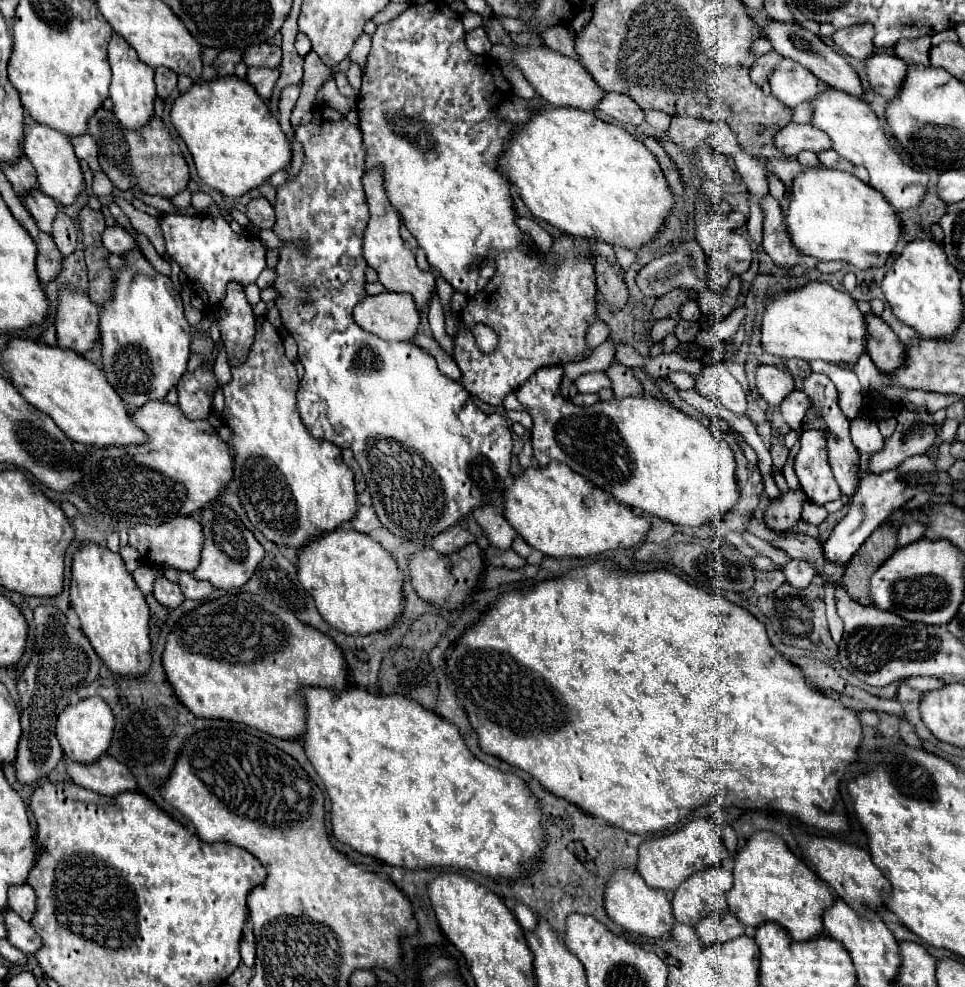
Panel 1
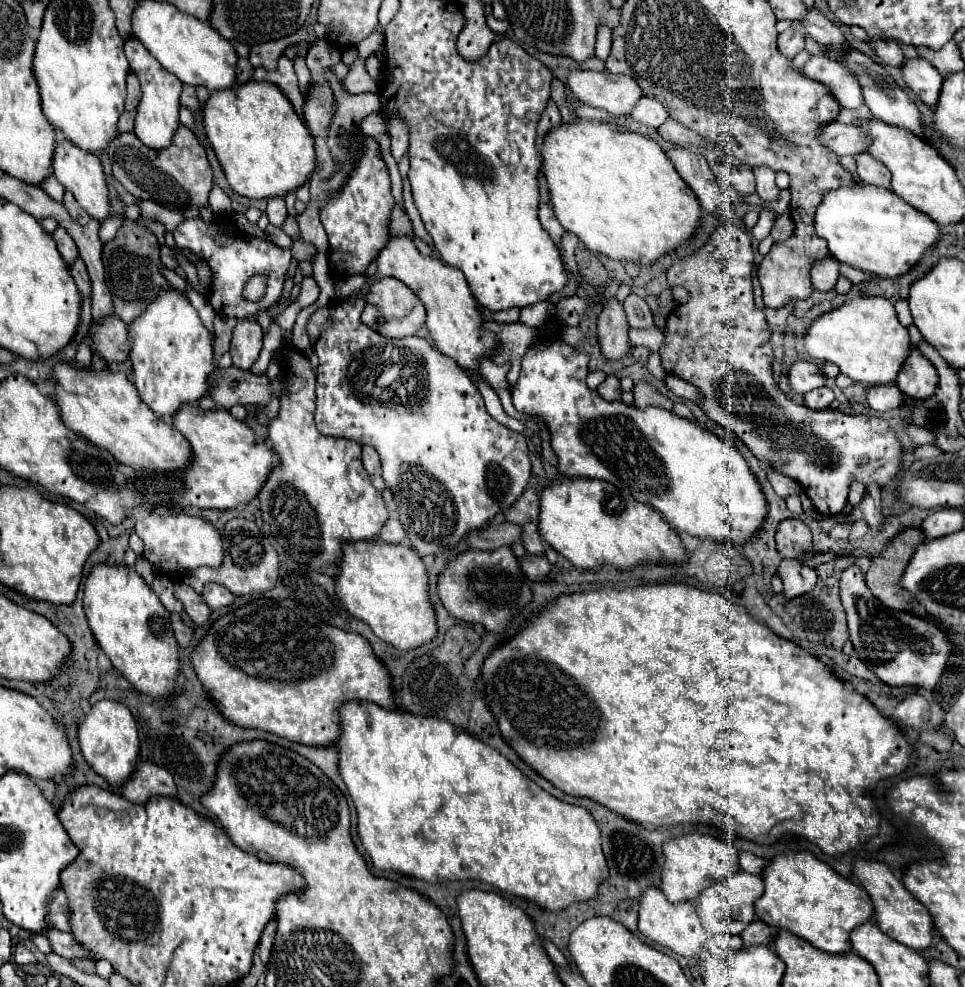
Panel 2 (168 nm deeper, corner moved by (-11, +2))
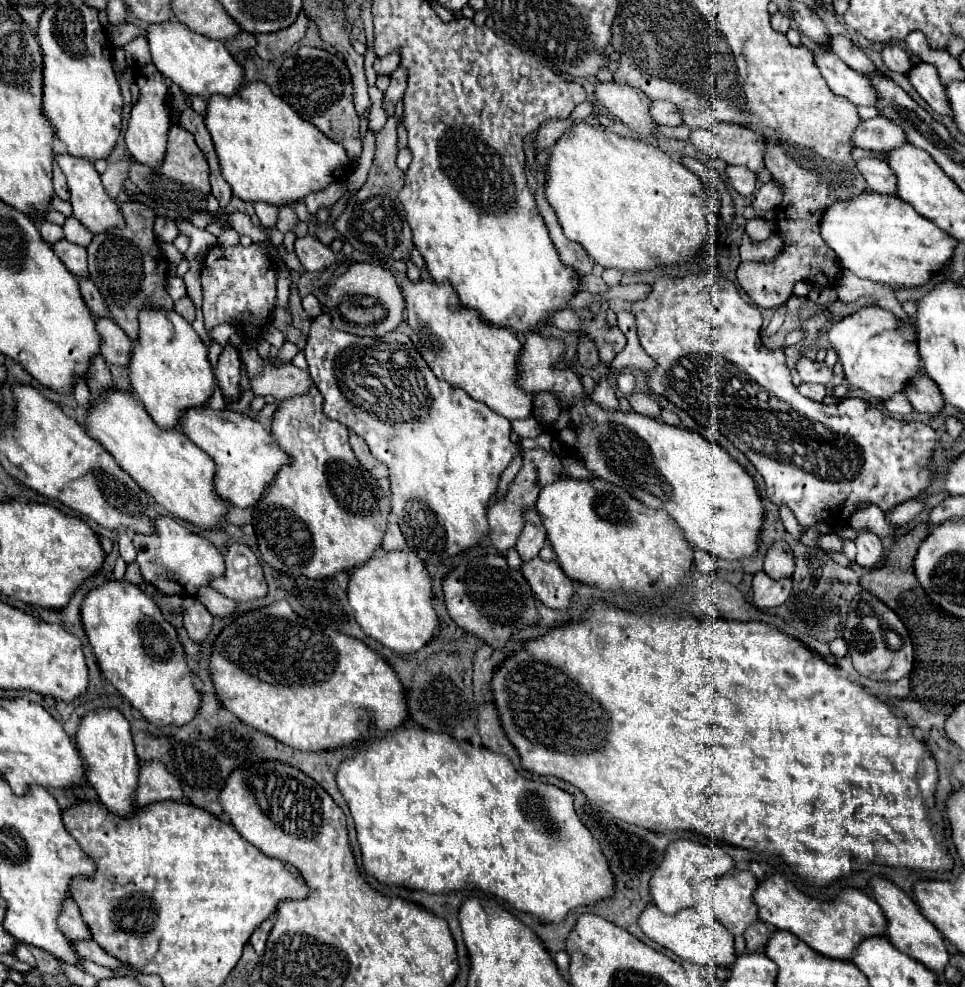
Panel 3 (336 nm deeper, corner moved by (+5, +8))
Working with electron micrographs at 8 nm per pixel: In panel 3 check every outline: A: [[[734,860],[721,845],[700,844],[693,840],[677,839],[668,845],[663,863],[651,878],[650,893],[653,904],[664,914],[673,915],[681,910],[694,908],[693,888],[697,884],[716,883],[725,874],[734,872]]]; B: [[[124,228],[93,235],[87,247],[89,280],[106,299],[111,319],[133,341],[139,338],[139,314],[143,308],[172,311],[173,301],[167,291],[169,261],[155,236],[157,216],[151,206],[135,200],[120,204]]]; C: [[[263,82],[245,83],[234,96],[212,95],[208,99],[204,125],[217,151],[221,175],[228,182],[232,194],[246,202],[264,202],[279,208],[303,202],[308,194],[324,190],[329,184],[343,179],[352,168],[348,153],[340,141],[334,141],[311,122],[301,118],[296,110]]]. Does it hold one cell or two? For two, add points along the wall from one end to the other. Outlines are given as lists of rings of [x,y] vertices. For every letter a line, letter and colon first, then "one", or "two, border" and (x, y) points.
A: one
B: one
C: one

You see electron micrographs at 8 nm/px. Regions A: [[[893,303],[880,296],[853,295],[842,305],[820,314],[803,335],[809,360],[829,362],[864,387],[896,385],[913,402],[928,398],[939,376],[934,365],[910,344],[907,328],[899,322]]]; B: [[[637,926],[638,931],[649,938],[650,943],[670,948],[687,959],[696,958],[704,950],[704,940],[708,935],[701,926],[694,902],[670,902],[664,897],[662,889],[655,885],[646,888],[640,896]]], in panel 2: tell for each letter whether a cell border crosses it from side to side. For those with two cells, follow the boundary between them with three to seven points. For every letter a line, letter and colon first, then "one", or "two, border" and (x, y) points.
A: two, border (913, 346), (901, 364), (894, 384)
B: one

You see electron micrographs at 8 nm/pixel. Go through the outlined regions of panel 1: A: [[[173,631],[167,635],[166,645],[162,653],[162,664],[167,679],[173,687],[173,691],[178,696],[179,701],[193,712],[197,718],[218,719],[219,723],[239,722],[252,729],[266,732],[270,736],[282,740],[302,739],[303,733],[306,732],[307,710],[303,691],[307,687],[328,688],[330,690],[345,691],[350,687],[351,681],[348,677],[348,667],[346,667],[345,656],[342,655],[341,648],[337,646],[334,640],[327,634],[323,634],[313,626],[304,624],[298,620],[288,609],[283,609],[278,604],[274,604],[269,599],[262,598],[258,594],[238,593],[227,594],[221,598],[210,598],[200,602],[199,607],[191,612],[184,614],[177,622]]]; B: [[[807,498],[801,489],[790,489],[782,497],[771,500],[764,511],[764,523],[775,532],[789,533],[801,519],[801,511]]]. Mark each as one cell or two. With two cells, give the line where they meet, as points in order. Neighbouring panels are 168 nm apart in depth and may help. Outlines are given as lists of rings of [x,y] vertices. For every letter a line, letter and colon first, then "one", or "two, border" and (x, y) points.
A: one
B: one

